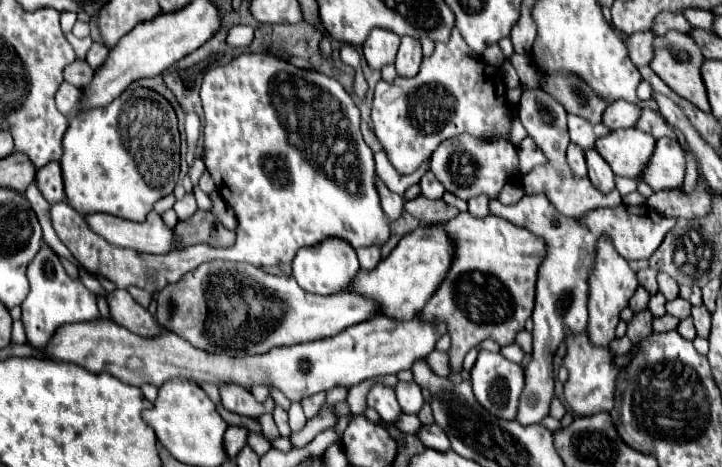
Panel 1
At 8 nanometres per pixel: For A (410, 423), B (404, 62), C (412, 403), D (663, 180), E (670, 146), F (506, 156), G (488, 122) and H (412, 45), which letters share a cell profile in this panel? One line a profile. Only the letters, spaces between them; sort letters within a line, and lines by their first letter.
A
B H
C
D E
F
G

